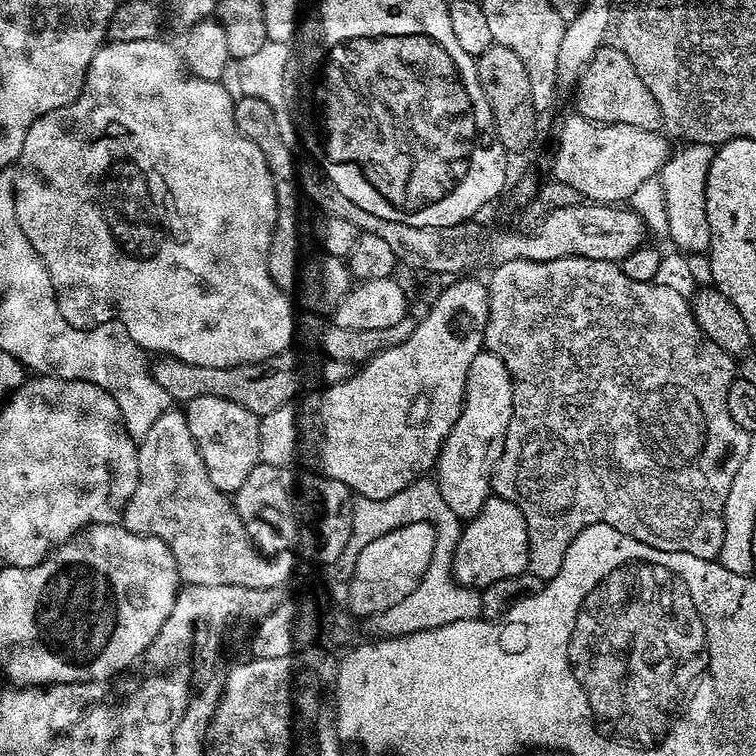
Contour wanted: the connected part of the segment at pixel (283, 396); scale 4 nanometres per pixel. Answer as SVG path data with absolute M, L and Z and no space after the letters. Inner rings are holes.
M289 350L262 362L229 368L194 366L173 356L160 356L157 364L155 361L151 365L152 377L158 386L162 386L162 390L166 390L166 394L170 394L173 402L187 402L196 396L226 398L230 402L238 402L238 406L246 406L246 410L261 417L278 410L283 404L293 403L301 393L313 386L327 386L347 380L354 371L353 365L346 362L317 358L315 355L295 356L294 353Z

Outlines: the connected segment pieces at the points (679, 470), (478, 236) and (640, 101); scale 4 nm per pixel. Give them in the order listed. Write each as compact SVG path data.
M567 256L566 258L554 258L548 262L536 262L534 260L515 260L505 264L497 264L491 269L492 277L487 277L486 287L488 290L488 321L484 331L484 348L487 351L498 354L502 362L506 362L506 370L510 370L512 375L512 393L514 402L512 403L512 417L510 426L506 430L506 442L504 443L504 453L492 471L492 491L497 496L506 498L506 502L514 502L518 510L522 510L522 518L526 518L526 530L528 531L528 571L539 580L549 581L554 579L558 570L562 566L562 558L570 546L570 542L586 526L595 524L605 524L614 526L624 536L634 538L646 546L654 546L654 550L666 550L667 552L681 552L682 554L694 554L694 558L706 558L716 560L722 550L722 534L724 533L724 507L726 506L726 494L730 494L730 482L734 482L734 474L738 474L738 466L742 466L742 458L746 458L746 450L750 434L740 429L730 418L727 410L727 394L734 379L734 360L727 352L722 350L722 346L714 346L710 338L698 326L698 322L692 313L692 305L689 297L678 294L675 290L670 290L667 286L658 285L653 282L634 282L634 278L626 278L622 274L619 263L611 260L595 260L594 258L578 258L577 256Z
M301 167L298 172L298 183L301 193L308 196L320 207L319 211L325 216L334 218L346 218L346 222L354 222L361 232L378 234L394 250L397 261L409 264L412 268L421 268L424 274L435 274L437 277L455 277L463 268L468 268L471 264L476 264L480 260L480 255L484 252L484 232L476 225L476 222L467 224L455 224L454 226L406 226L402 222L390 222L390 218L378 218L375 214L369 214L367 210L362 210L362 206L357 206L355 202L350 202L334 182L320 171L319 167Z
M607 46L598 49L594 58L584 68L584 73L576 81L574 91L574 112L577 116L592 120L596 124L625 124L638 126L638 130L661 131L664 119L658 110L658 102L654 102L654 94L646 90L642 78L638 78L638 70L630 66L622 50L614 50Z

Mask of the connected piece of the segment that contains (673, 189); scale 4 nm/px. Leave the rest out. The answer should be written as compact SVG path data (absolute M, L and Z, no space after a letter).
M694 143L671 153L660 168L658 179L666 199L668 238L679 251L686 254L707 253L710 244L710 226L706 215L705 182L713 161L715 145Z

